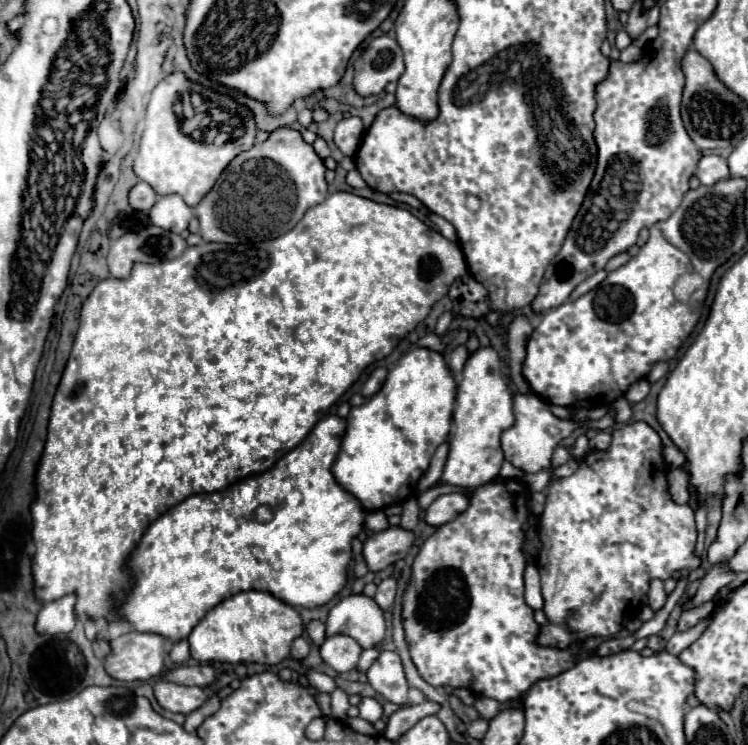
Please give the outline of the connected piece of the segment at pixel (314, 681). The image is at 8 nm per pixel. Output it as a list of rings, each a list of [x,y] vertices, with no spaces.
[[[309,671],[309,673],[307,673],[307,679],[309,679],[311,687],[313,687],[313,689],[317,689],[319,693],[331,693],[331,691],[337,687],[337,685],[335,685],[335,681],[333,681],[329,675],[325,675],[325,673]]]

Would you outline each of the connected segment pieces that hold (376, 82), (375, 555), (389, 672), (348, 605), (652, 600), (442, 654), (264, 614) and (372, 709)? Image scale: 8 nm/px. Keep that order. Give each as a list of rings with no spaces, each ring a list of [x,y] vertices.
[[[387,35],[375,37],[353,63],[353,89],[361,97],[379,95],[389,81],[397,81],[405,71],[399,43]]]
[[[389,527],[387,531],[375,533],[363,545],[363,559],[367,563],[367,569],[373,573],[383,571],[387,565],[403,559],[411,545],[413,533],[401,527]]]
[[[381,651],[379,657],[367,671],[371,687],[381,693],[387,701],[397,705],[407,705],[409,685],[405,681],[401,659],[395,651]]]
[[[349,595],[349,597],[343,597],[331,611],[329,611],[329,617],[327,617],[327,637],[331,635],[349,635],[353,637],[363,649],[371,649],[371,647],[377,647],[383,637],[385,637],[385,617],[383,617],[383,611],[381,607],[367,595]]]
[[[651,581],[651,589],[649,589],[649,607],[653,609],[653,613],[657,613],[657,611],[661,611],[663,609],[663,605],[665,605],[665,601],[667,601],[667,593],[665,593],[665,589],[663,589],[663,583],[661,581]]]
[[[495,481],[475,489],[467,511],[457,515],[455,521],[437,527],[437,531],[421,545],[411,565],[411,579],[403,593],[401,611],[405,641],[419,675],[433,687],[463,687],[473,695],[509,701],[525,695],[535,681],[551,679],[579,661],[581,641],[575,641],[565,649],[535,643],[541,627],[523,597],[523,523],[529,517],[529,507],[527,497],[519,497],[513,489],[515,485],[509,481]]]
[[[245,591],[225,599],[199,621],[189,635],[191,657],[201,663],[255,661],[277,665],[289,655],[293,639],[297,639],[301,633],[301,617],[291,605],[275,599],[269,593]]]
[[[363,697],[361,699],[359,717],[363,717],[369,723],[375,723],[377,719],[381,719],[381,715],[383,715],[383,707],[375,699],[371,699],[371,697]]]

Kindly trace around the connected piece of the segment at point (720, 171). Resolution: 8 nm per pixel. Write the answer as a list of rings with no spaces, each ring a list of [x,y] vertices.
[[[703,155],[695,171],[695,177],[701,181],[701,185],[707,185],[707,187],[727,179],[727,175],[729,175],[727,161],[719,155]]]

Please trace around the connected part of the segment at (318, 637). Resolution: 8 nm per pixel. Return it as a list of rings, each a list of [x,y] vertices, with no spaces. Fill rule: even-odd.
[[[311,621],[307,625],[307,635],[315,645],[321,645],[327,637],[325,637],[325,625],[321,621]]]

